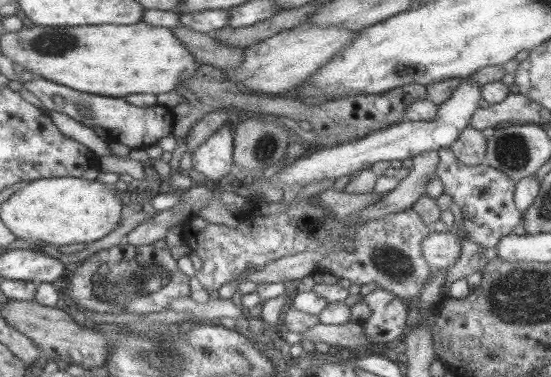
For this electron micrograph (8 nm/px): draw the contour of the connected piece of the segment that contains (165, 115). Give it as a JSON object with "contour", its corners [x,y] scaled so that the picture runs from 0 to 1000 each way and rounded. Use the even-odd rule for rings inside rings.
{"contour":[[[62,204],[58,212],[42,220],[42,228],[78,273],[83,294],[109,294],[134,310],[143,324],[158,324],[160,334],[187,342],[198,369],[225,379],[238,393],[261,398],[270,387],[283,385],[289,369],[312,358],[319,332],[319,308],[314,289],[285,273],[276,281],[249,284],[249,279],[240,279],[234,268],[227,268],[225,260],[151,247],[131,231],[122,231],[74,204]],[[100,252],[109,252],[116,263],[113,279],[96,268]],[[145,284],[163,289],[167,294],[165,310],[151,305]]]}

